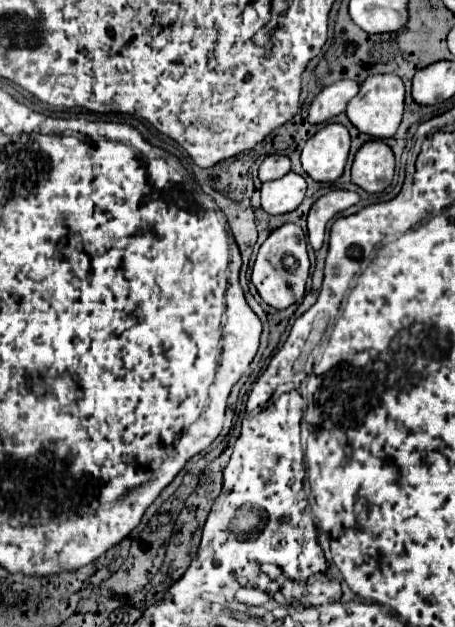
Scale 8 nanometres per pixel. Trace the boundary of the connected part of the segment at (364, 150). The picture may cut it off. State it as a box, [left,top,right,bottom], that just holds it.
[352,141,394,193]

